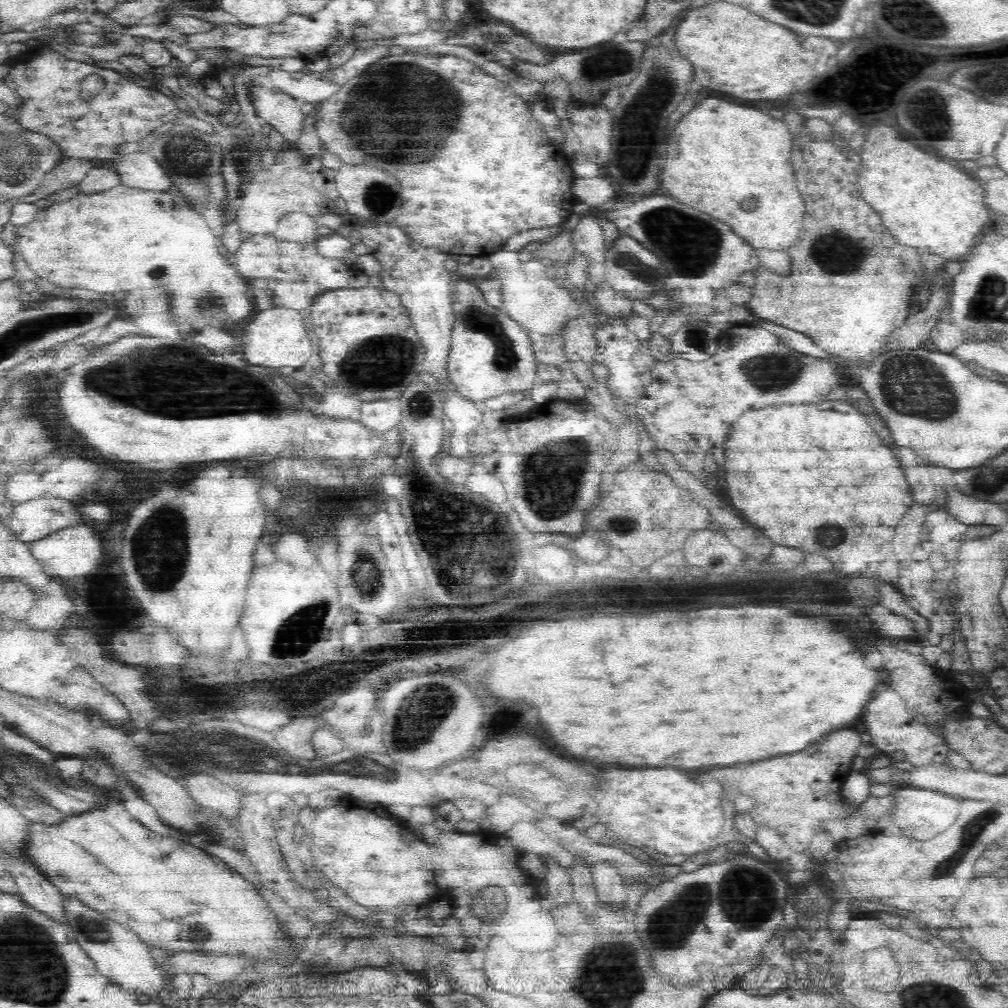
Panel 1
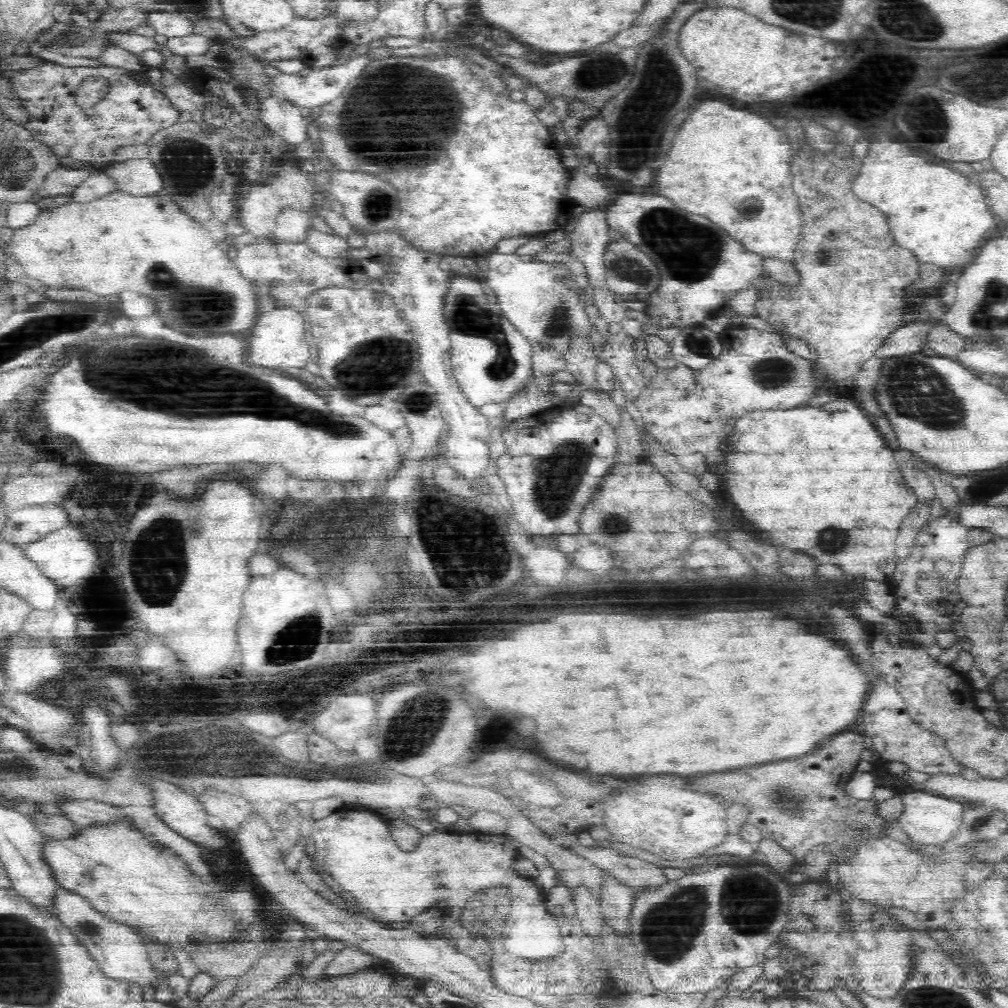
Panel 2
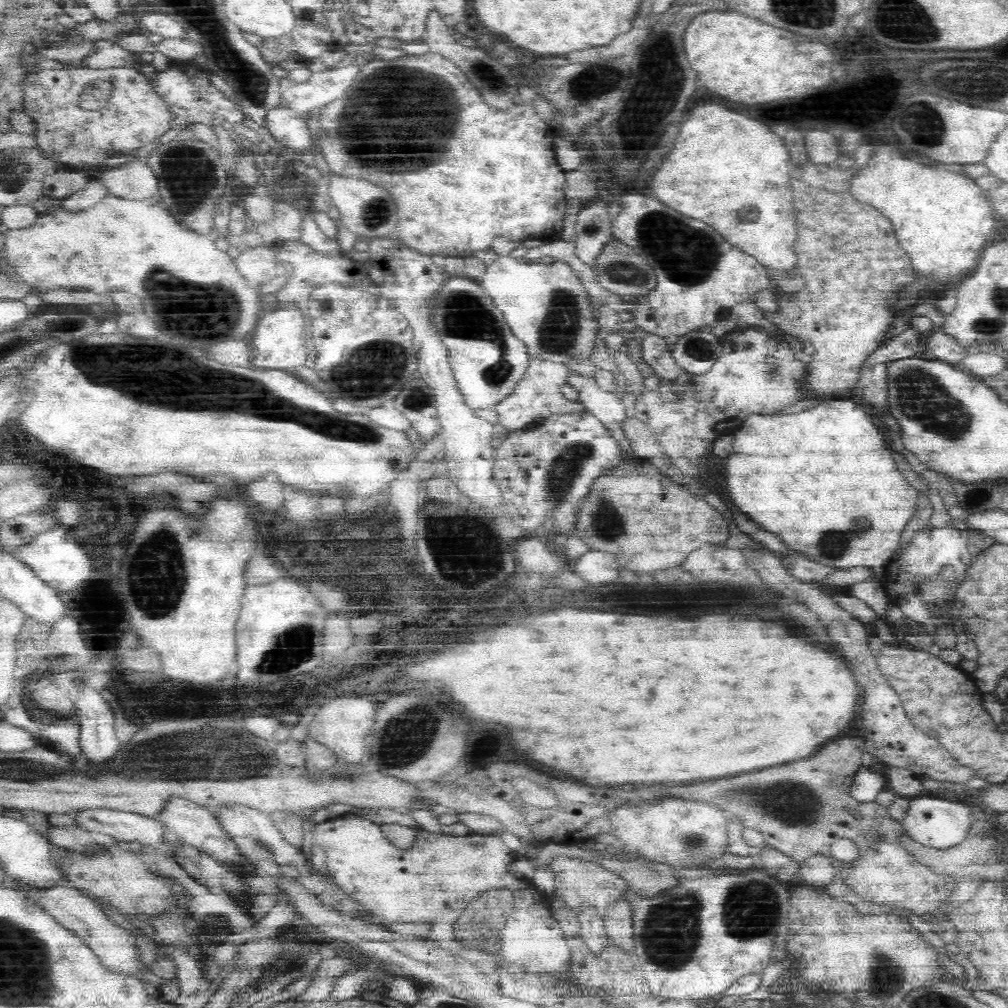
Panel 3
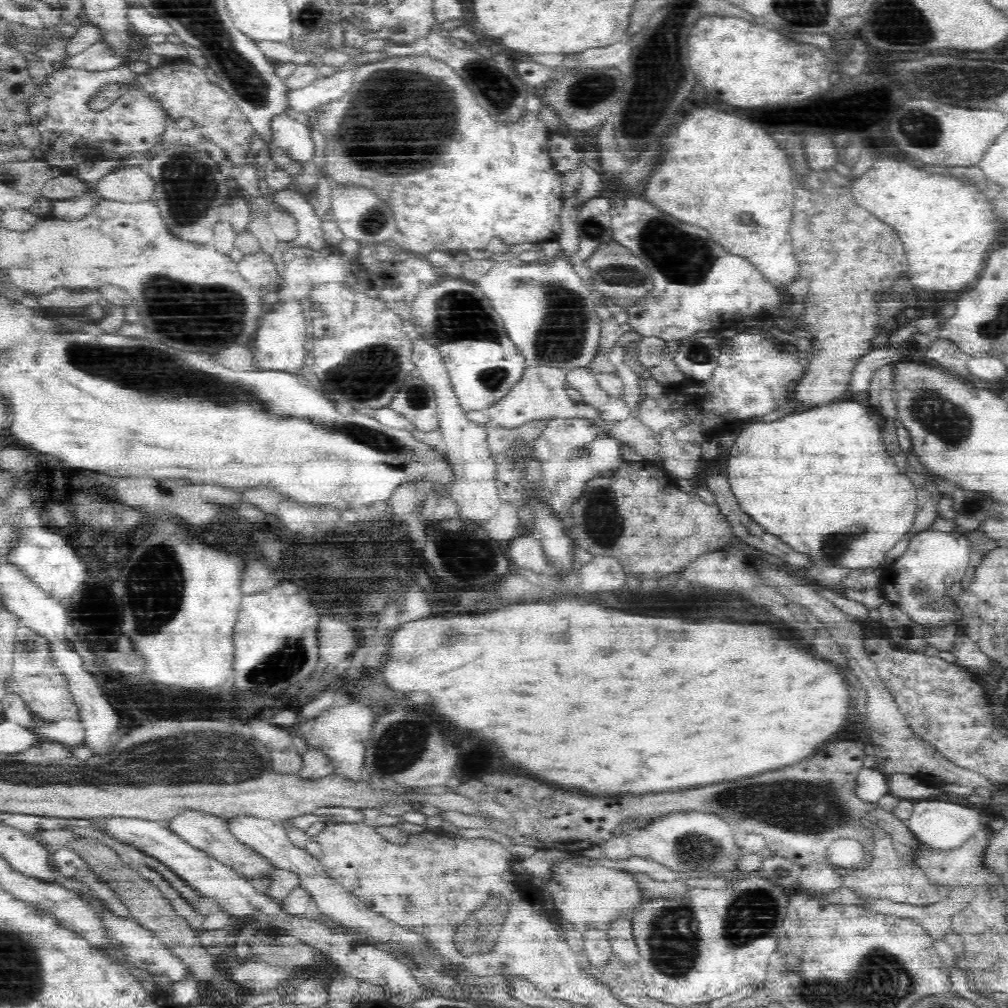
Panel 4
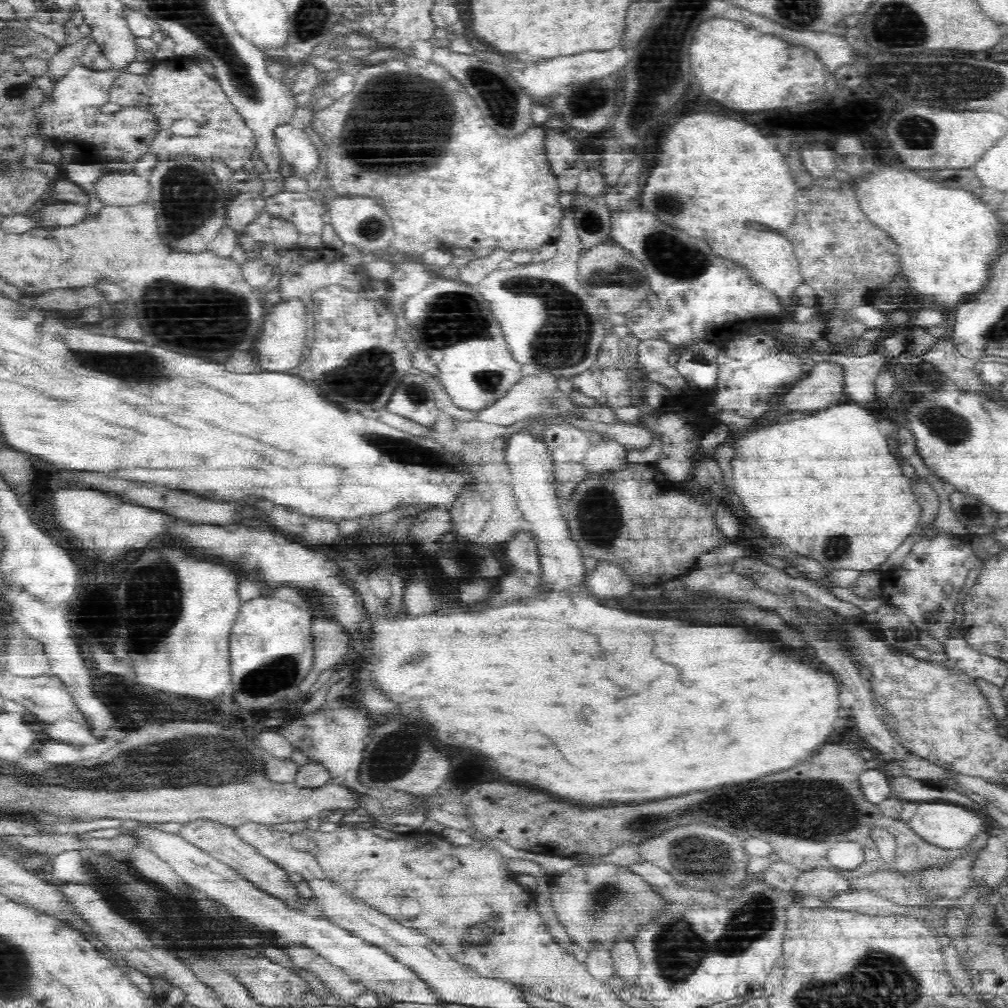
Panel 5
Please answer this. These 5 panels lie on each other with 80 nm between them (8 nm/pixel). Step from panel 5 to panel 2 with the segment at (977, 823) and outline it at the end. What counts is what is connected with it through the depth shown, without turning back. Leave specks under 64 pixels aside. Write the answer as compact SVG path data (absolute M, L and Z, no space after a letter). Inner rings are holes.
M918 787L898 792L902 799L902 810L894 822L894 827L905 831L913 843L932 843L945 839L955 826L959 824L964 801L943 794L926 792Z

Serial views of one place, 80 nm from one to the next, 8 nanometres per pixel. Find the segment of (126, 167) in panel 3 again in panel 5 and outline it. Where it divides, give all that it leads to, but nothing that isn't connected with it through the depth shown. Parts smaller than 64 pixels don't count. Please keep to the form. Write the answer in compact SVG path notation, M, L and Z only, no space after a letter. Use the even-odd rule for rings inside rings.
M108 172L96 183L98 199L104 204L135 205L145 202L151 194L146 176L131 172Z

